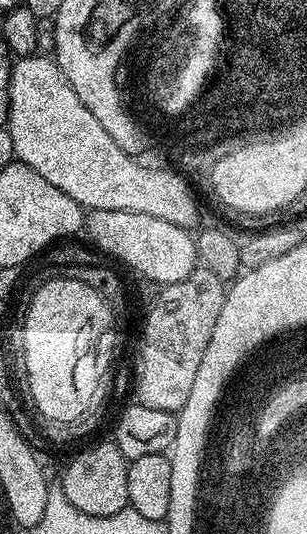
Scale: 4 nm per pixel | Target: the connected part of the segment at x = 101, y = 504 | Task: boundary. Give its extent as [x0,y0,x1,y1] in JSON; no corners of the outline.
[61,441,128,517]

